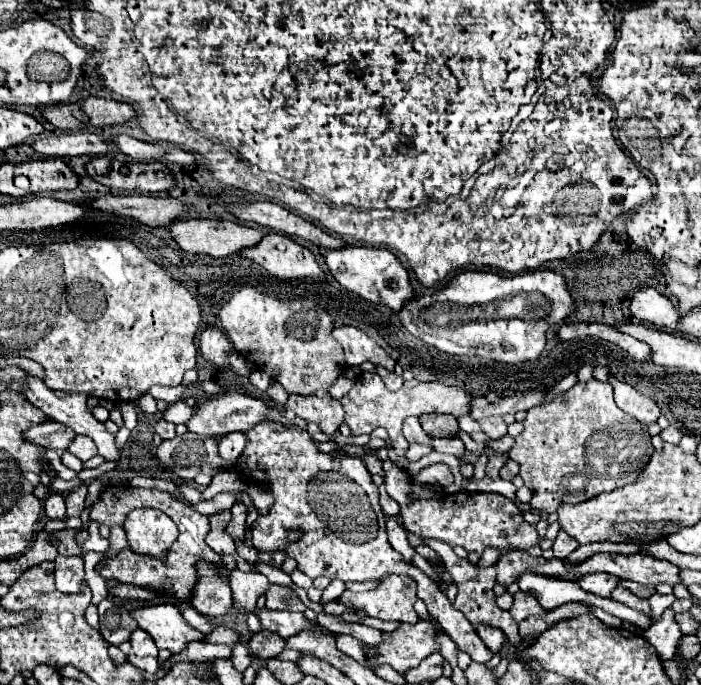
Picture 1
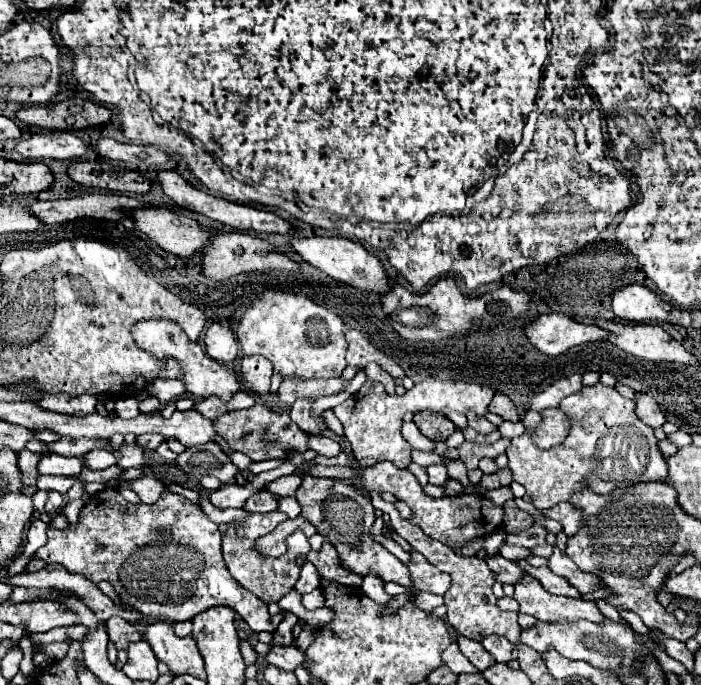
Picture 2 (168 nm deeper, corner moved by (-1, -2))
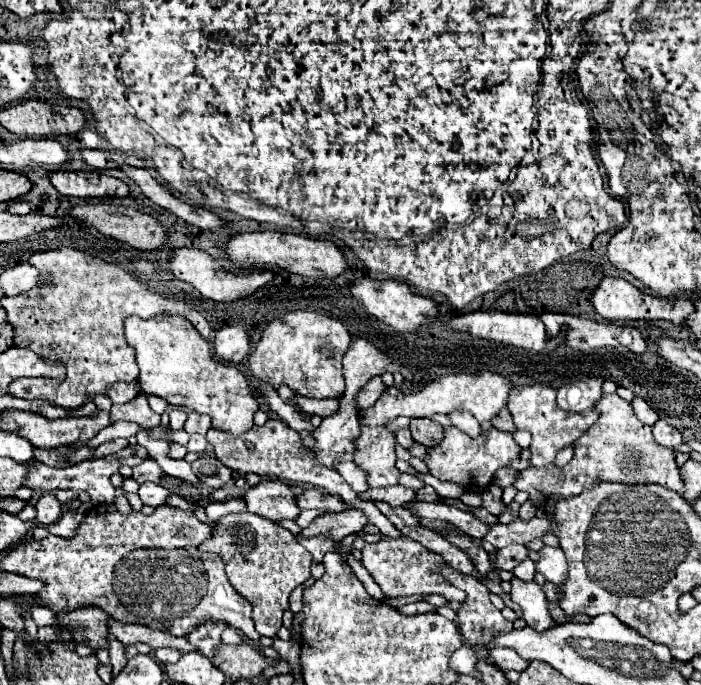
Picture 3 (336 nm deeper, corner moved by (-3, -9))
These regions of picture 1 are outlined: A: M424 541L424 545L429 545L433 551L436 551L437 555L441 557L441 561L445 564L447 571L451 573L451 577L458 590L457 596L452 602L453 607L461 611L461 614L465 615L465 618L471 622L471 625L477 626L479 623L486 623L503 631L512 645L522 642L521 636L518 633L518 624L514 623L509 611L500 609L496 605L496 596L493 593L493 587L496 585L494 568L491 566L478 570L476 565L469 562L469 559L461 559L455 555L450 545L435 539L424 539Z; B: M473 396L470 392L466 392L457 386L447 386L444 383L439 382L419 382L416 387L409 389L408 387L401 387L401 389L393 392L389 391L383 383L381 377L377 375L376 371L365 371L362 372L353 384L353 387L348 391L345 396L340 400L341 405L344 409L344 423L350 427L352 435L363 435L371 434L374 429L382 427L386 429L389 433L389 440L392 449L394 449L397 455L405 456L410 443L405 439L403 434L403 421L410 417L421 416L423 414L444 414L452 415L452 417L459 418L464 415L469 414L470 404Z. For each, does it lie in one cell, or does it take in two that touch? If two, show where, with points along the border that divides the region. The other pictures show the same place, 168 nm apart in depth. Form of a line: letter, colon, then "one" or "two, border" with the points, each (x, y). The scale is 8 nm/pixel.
A: one
B: one

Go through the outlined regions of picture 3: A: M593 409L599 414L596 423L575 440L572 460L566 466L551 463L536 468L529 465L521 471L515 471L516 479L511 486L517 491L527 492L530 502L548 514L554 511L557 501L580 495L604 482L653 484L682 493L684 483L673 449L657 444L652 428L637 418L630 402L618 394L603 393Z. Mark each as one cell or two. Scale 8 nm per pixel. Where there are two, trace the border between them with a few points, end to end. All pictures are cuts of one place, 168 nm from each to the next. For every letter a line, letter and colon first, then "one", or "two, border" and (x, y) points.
A: one

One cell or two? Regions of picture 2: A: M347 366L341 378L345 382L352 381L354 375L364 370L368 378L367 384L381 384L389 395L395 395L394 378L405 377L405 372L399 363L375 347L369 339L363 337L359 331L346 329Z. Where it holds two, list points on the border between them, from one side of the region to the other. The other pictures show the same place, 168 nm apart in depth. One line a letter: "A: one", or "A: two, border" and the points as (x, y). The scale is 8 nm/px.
A: two, border (363, 369), (373, 361), (384, 368), (393, 378)

